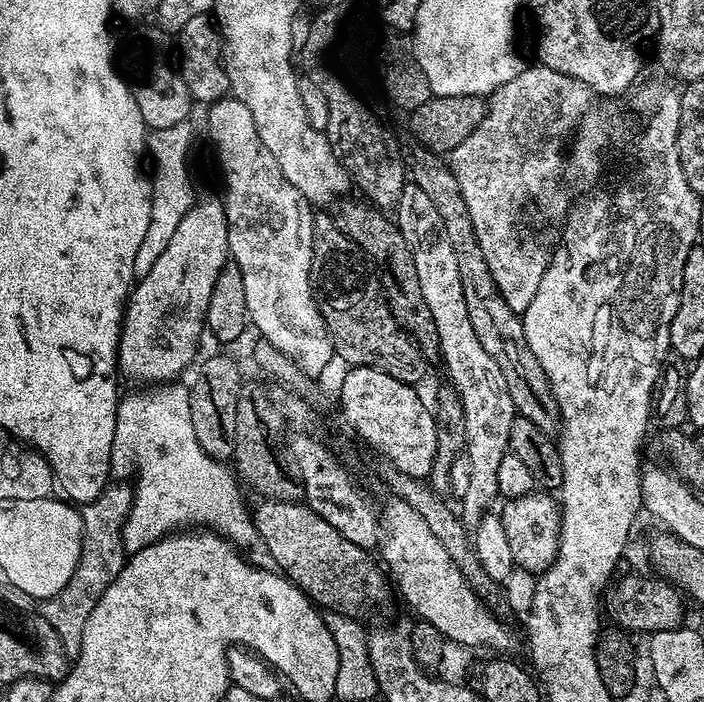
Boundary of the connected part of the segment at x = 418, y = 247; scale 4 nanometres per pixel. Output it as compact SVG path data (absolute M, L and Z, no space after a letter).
M405 183L400 200L394 209L394 223L399 228L402 238L412 246L414 270L418 270L418 286L422 286L422 295L426 297L426 306L430 306L430 314L434 318L434 326L438 326L438 342L442 365L448 371L450 386L458 394L462 402L462 414L466 414L466 430L481 432L487 436L505 431L506 425L514 415L512 399L508 393L506 382L502 378L502 370L498 370L498 362L486 354L482 342L478 342L478 334L474 334L474 326L470 326L470 310L466 310L466 294L462 294L462 278L458 274L458 258L454 254L454 246L450 246L450 234L446 234L446 226L442 222L442 214L430 202L422 189L416 184Z

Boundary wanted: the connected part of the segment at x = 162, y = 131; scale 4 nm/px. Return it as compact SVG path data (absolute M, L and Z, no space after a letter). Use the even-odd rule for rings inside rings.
M186 119L178 122L178 126L157 128L151 133L150 139L147 141L146 148L150 153L150 160L152 156L152 164L156 169L151 169L150 172L152 181L150 222L147 226L146 236L144 236L138 246L138 252L134 256L134 274L136 279L145 277L149 273L150 266L157 261L158 255L162 254L162 251L169 244L170 238L173 237L178 222L182 222L184 213L197 203L196 184L192 181L192 168L188 165L188 151L192 148L192 123L191 119Z

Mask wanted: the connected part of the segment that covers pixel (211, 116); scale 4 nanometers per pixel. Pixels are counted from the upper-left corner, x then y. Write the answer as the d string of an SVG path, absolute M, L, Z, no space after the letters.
M231 98L217 100L207 112L208 132L212 135L212 148L216 151L216 164L220 167L220 180L224 183L222 207L228 227L228 255L232 262L238 264L242 274L247 319L252 328L256 327L264 335L261 337L267 343L291 356L307 376L319 377L319 372L334 360L334 353L324 313L314 295L313 205L300 193L298 186L291 184L286 174L278 170L274 154L270 154L262 138L258 138L254 114L250 114L242 102Z

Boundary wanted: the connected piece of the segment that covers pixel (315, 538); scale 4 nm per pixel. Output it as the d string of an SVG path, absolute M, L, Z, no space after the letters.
M262 500L258 503L260 504L256 510L253 509L252 517L261 545L266 546L278 564L276 566L321 609L332 609L342 615L356 618L360 616L359 612L366 611L371 604L380 604L387 598L389 585L386 583L385 573L378 564L376 569L375 562L368 560L369 553L354 546L354 542L342 538L342 534L338 534L338 530L334 530L334 526L326 522L326 518L314 514L314 510L309 508L307 503L284 503L277 500Z

